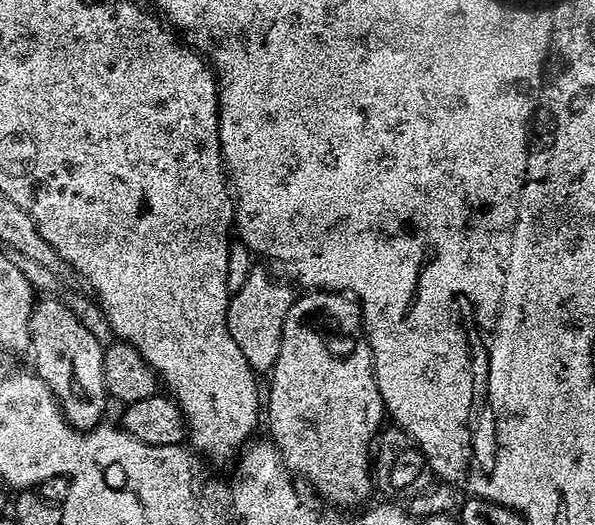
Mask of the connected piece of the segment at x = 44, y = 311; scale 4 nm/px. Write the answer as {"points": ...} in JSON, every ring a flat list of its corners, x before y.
{"points":[[54,298,39,299,33,307,30,334,28,350,34,362,33,371,50,388,64,418,76,430,92,430,103,423,110,400,102,376,103,343,64,303]]}

